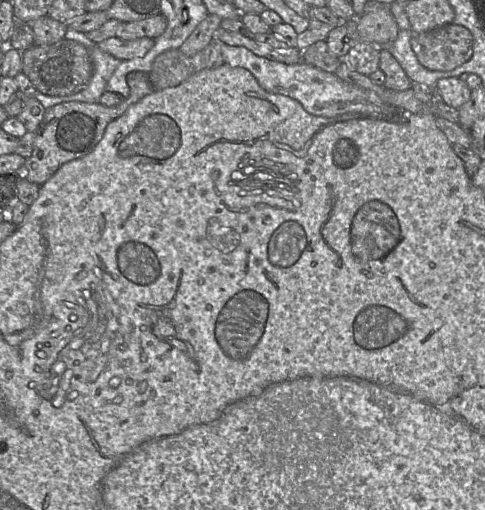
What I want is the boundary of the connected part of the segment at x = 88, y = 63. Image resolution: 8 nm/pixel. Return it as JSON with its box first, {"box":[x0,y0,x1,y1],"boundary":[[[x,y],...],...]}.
{"box":[22,38,95,96],"boundary":[[[63,38],[49,45],[33,45],[22,52],[22,72],[35,88],[47,96],[70,96],[85,90],[94,75],[95,64],[81,43]]]}

